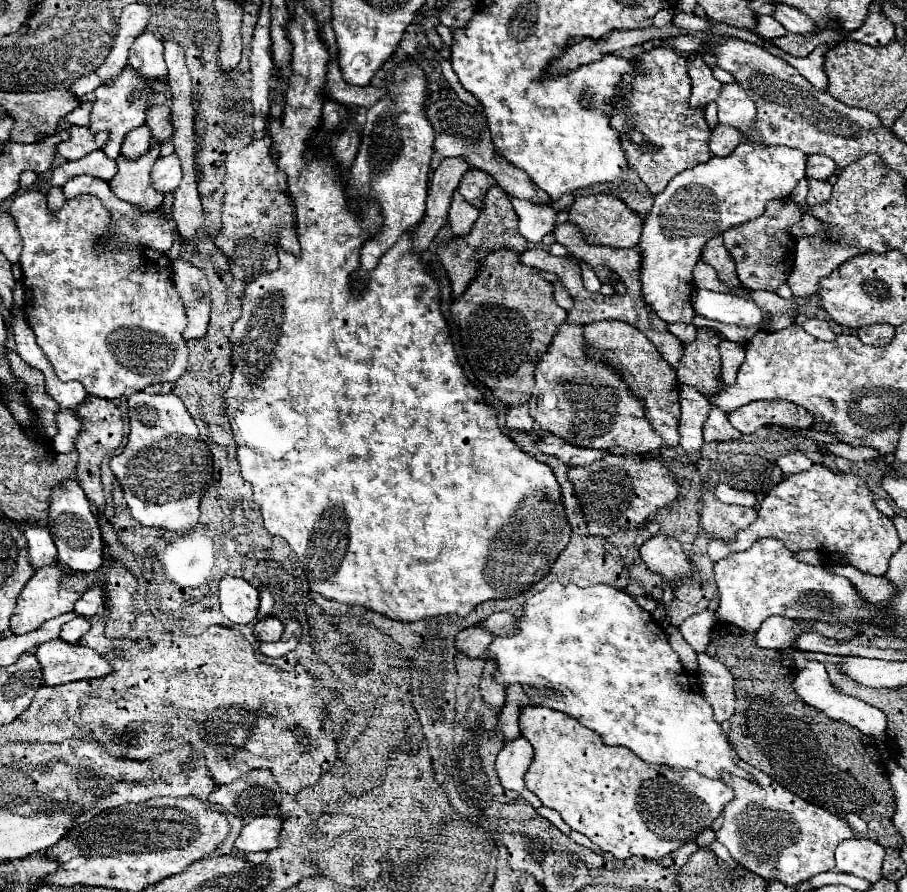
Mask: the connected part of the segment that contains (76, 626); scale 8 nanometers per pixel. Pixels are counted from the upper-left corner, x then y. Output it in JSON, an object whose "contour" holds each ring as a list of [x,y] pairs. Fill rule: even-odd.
{"contour":[[[74,618],[74,620],[70,620],[68,624],[62,626],[60,638],[62,638],[64,642],[76,644],[88,630],[90,630],[90,622],[88,622],[86,618]]]}

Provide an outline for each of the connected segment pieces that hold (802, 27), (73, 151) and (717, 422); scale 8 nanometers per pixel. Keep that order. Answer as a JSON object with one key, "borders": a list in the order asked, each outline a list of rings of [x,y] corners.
{"borders":[[[[778,4],[776,6],[776,12],[774,12],[774,18],[788,30],[788,32],[794,32],[794,34],[802,34],[806,36],[806,32],[818,32],[818,26],[802,12],[798,12],[796,8],[790,8],[786,4]]],[[[72,126],[70,128],[70,138],[66,142],[60,142],[58,154],[62,154],[66,160],[78,160],[82,156],[86,156],[88,152],[94,152],[98,148],[102,148],[108,140],[106,132],[90,132],[90,128],[80,128],[80,126]]],[[[712,408],[710,416],[704,424],[704,442],[722,442],[722,440],[736,440],[740,438],[740,432],[728,422],[726,412],[720,408]]]]}

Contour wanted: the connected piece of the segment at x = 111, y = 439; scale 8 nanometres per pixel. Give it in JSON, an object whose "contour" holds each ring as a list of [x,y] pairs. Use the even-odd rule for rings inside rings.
{"contour":[[[86,396],[88,400],[84,400],[82,404],[78,404],[76,414],[80,416],[82,428],[78,432],[76,442],[76,450],[80,454],[78,460],[78,478],[80,478],[80,486],[86,492],[90,504],[94,506],[96,512],[102,512],[106,506],[104,500],[104,490],[102,490],[102,482],[100,482],[100,462],[106,454],[110,454],[112,450],[116,450],[122,444],[122,434],[124,434],[124,422],[122,422],[122,414],[118,410],[116,404],[112,404],[110,400],[102,400],[98,396]]]}

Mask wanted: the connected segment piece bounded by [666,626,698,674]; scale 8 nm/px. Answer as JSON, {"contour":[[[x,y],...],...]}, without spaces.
{"contour":[[[668,626],[666,628],[666,636],[668,636],[668,642],[670,642],[670,646],[678,652],[678,656],[680,656],[680,662],[682,662],[682,666],[686,668],[686,672],[690,672],[690,674],[696,674],[696,670],[698,670],[698,662],[696,662],[696,652],[690,648],[690,644],[682,638],[682,634],[680,634],[680,630],[676,628],[676,626]]]}

